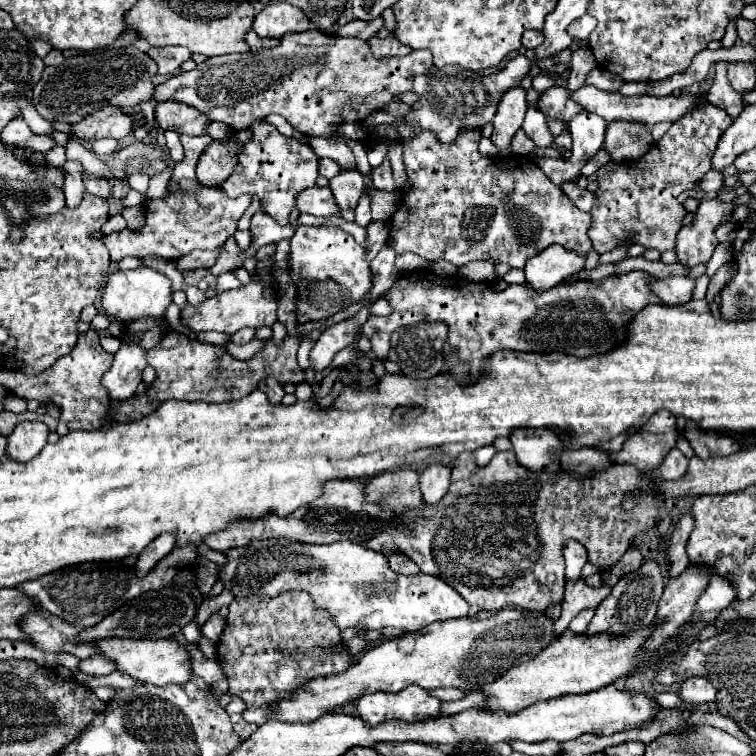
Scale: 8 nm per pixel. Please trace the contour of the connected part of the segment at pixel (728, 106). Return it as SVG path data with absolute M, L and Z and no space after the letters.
M715 62L715 80L713 80L705 100L709 104L715 104L715 106L723 108L731 118L737 118L739 112L743 110L741 96L733 88L729 88L727 62Z

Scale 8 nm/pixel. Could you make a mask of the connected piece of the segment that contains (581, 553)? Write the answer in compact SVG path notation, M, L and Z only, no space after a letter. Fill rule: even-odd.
M569 540L563 546L563 554L565 554L565 564L567 564L567 578L569 580L579 580L581 568L587 562L587 550L583 544L579 544L577 540Z

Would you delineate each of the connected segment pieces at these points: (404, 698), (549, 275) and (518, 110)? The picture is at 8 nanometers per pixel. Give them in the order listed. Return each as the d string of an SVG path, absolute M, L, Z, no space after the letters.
M411 684L397 694L375 692L359 698L357 716L367 726L377 726L387 720L419 722L439 716L441 700L427 694L427 690Z
M553 244L539 252L537 256L533 256L531 260L527 260L523 270L527 284L533 290L543 292L547 288L561 284L567 276L577 274L583 268L583 264L585 258L581 254L565 250L559 244Z
M523 86L509 88L503 94L493 118L491 140L499 148L501 154L509 154L511 138L521 128L525 112L527 112L527 90Z

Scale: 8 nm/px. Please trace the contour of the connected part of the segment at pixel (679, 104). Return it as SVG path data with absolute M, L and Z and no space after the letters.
M581 86L579 90L571 92L571 98L575 102L579 102L587 112L593 112L593 114L599 114L603 120L607 122L613 122L613 120L631 120L631 122L643 122L645 126L653 126L657 122L675 122L679 120L685 112L691 112L695 110L703 96L665 96L665 98L653 98L653 96L639 96L639 98L627 98L619 92L603 92L603 90L597 90L593 86Z

